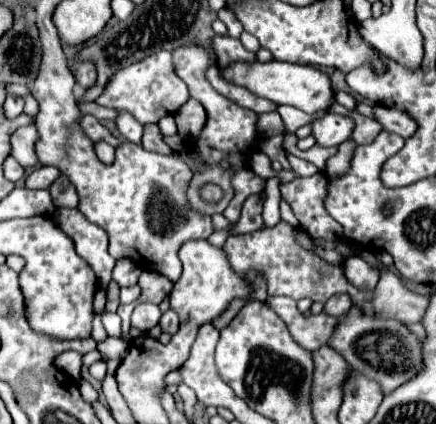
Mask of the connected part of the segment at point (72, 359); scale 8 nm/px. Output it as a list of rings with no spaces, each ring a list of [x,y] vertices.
[[[63,351],[63,353],[59,353],[59,357],[55,357],[55,365],[59,371],[69,375],[71,379],[75,379],[75,381],[81,379],[81,353]]]

